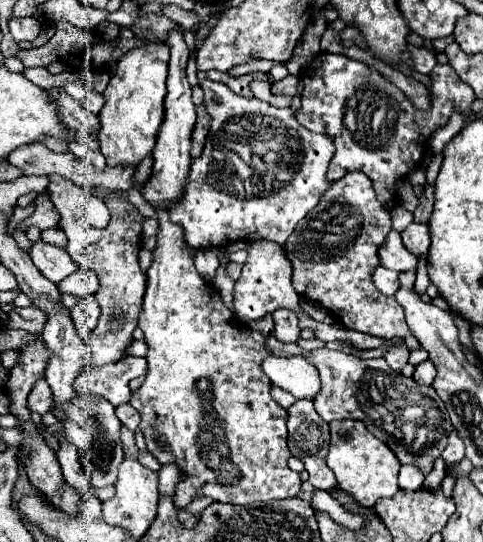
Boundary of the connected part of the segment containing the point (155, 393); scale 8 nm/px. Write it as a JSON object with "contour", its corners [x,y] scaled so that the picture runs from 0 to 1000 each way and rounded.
{"contour":[[[364,46],[356,57],[348,57],[340,79],[352,90],[344,216],[315,282],[315,323],[294,345],[298,367],[319,382],[327,397],[327,448],[315,463],[319,482],[302,500],[306,518],[286,592],[286,603],[298,611],[298,629],[306,637],[306,688],[298,710],[273,725],[269,747],[294,769],[290,795],[302,810],[311,839],[319,839],[331,858],[369,858],[369,865],[377,865],[377,887],[369,887],[369,902],[360,910],[360,928],[369,935],[385,935],[410,917],[435,917],[451,928],[493,932],[613,917],[625,899],[625,887],[621,873],[596,862],[596,847],[605,843],[592,821],[596,762],[559,732],[563,710],[538,677],[542,662],[555,655],[555,648],[547,644],[551,622],[493,592],[484,577],[460,559],[443,526],[427,522],[410,507],[402,493],[402,459],[385,452],[377,419],[352,408],[352,378],[356,371],[369,371],[369,363],[377,360],[377,349],[385,345],[385,327],[393,319],[393,275],[398,242],[406,231],[406,197],[398,190],[398,161],[385,146],[385,116],[393,109],[393,90],[381,76],[381,54]]]}

